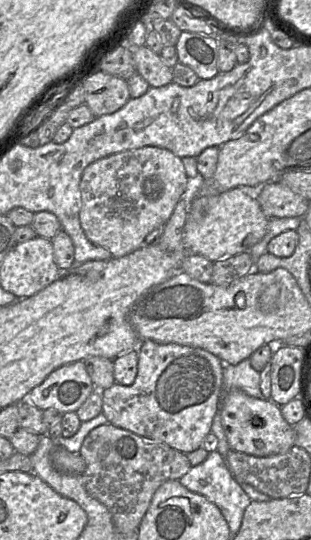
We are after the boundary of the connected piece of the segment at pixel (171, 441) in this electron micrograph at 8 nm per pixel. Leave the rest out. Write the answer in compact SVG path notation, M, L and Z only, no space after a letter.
M143 340L137 347L138 373L131 386L115 383L102 391L103 411L108 422L158 443L188 454L201 448L205 437L211 433L213 418L219 409L222 398L224 363L214 354L196 347L176 343L157 343Z

